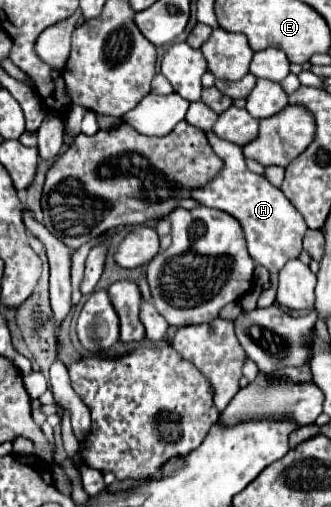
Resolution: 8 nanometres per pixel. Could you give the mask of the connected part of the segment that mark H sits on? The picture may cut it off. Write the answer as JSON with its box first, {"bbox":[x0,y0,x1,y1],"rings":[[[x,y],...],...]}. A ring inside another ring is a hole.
{"bbox":[191,131,307,307],"rings":[[[213,131],[207,133],[207,139],[209,139],[213,151],[223,159],[225,165],[223,165],[221,173],[213,179],[213,183],[207,183],[205,187],[195,189],[191,193],[191,197],[197,199],[205,207],[215,207],[215,209],[221,209],[221,211],[233,215],[241,223],[241,227],[245,231],[249,255],[253,257],[255,263],[263,265],[271,273],[271,287],[267,293],[261,293],[259,301],[257,301],[257,307],[269,307],[275,303],[277,275],[279,275],[281,267],[289,259],[297,259],[301,253],[301,241],[307,231],[305,219],[301,219],[301,213],[297,209],[293,209],[293,205],[289,203],[289,199],[285,199],[285,193],[279,187],[273,187],[263,175],[251,173],[245,167],[241,147],[219,139]]]}

